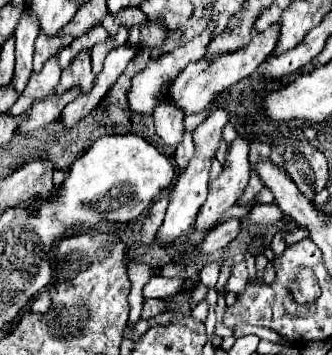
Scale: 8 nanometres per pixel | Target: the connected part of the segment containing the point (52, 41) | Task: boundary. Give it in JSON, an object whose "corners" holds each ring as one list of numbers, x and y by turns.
{"corners":[[39,34,39,38,35,40,35,72,41,72,43,64,57,56,57,52,61,48,69,46,69,40,65,38,59,38,59,36,45,36,45,34]]}

